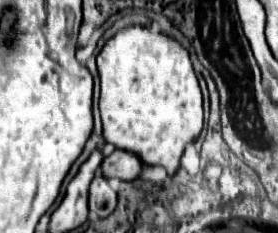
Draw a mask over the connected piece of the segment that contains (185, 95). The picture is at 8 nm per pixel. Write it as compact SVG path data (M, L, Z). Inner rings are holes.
M127 25L119 29L97 55L97 67L101 77L101 99L99 111L103 121L103 137L117 149L137 153L147 165L163 165L169 175L179 167L179 159L185 145L195 141L203 127L203 103L201 87L193 71L189 51L171 35L153 31L149 25Z

